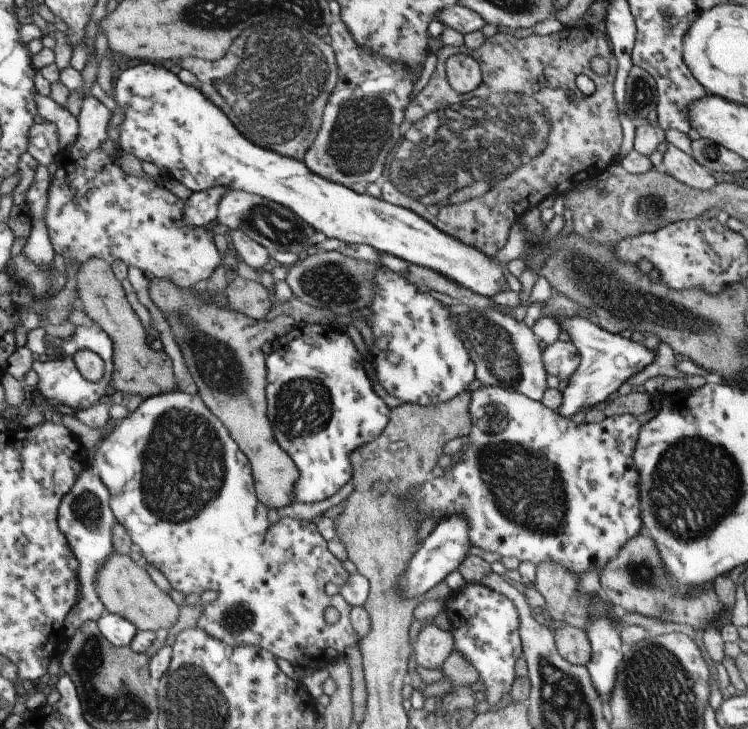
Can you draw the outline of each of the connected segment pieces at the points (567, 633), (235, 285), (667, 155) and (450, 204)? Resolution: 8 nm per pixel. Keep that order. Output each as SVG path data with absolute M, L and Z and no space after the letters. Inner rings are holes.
M569 625L554 630L555 645L562 658L573 665L587 666L591 659L591 644L588 635L580 628Z
M238 275L228 286L226 298L230 308L251 319L262 321L273 308L270 294L266 287L253 280Z
M667 142L667 150L663 154L664 170L676 177L685 185L707 190L717 186L716 180L710 171L698 164L694 157L684 153L680 147Z
M564 27L560 33L552 35L530 35L526 38L514 37L514 32L505 30L497 33L493 37L488 37L485 43L477 49L466 46L453 47L447 45L440 47L436 56L438 57L436 71L433 73L424 90L418 94L414 102L405 108L405 117L400 125L400 138L395 148L391 150L389 160L384 165L383 176L379 178L378 185L383 190L382 198L384 202L392 203L399 207L406 207L418 213L422 218L431 222L438 230L444 234L463 242L465 245L474 247L488 258L496 261L496 254L509 238L512 225L518 218L522 217L528 210L538 207L542 200L550 194L559 197L567 192L571 192L577 185L591 178L598 177L606 170L615 168L618 150L622 146L622 126L618 118L616 108L616 98L614 97L613 84L619 69L616 57L610 49L607 35L600 32L596 27ZM466 53L474 57L481 66L482 82L478 88L465 95L457 93L448 82L446 72L446 61L455 54ZM604 55L608 64L609 72L605 75L598 75L592 71L590 62L594 56ZM579 74L586 74L594 82L596 92L592 95L584 95L576 87L575 78Z

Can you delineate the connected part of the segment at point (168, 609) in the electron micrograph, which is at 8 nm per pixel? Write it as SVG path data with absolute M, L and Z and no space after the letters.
M113 550L111 557L101 566L95 585L106 612L129 620L138 631L169 630L180 614L180 606L152 581L144 565L134 562L130 555L121 555Z

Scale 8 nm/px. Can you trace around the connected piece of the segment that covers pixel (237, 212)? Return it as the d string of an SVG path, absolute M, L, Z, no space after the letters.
M229 190L222 197L215 225L230 228L232 231L242 230L246 236L261 244L269 252L270 258L276 252L294 252L294 254L304 256L316 251L316 244L326 239L323 233L314 230L289 208L260 195L239 190Z

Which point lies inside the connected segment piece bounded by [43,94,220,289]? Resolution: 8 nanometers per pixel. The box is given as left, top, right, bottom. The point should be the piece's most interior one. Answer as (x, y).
(94, 209)

